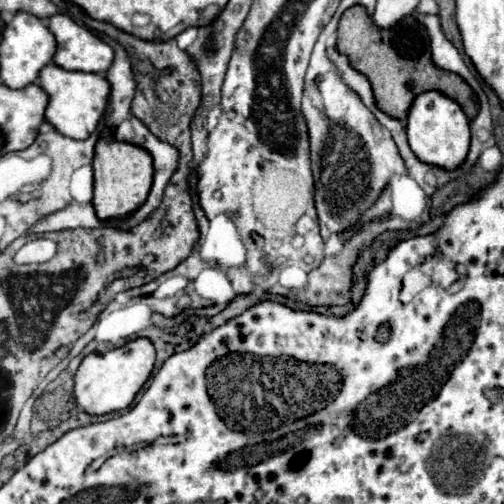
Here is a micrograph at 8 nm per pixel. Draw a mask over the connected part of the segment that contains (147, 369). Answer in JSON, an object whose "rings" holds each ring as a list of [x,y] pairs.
{"rings":[[[134,339],[124,347],[112,349],[106,355],[90,353],[82,359],[74,375],[74,399],[76,405],[88,415],[106,415],[130,407],[136,393],[142,389],[154,367],[154,345],[148,339]]]}

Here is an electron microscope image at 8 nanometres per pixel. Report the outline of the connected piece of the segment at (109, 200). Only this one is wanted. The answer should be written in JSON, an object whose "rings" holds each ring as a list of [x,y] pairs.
{"rings":[[[106,131],[104,137],[96,145],[94,155],[94,199],[92,205],[96,209],[98,219],[126,219],[130,217],[144,201],[148,199],[152,187],[152,157],[144,153],[144,149],[134,147],[130,143],[120,143],[110,137]]]}

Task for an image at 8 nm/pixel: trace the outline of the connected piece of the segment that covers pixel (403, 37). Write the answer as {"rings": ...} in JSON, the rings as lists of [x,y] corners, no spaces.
{"rings":[[[350,7],[340,19],[336,49],[338,53],[348,57],[352,69],[368,77],[378,109],[394,119],[406,121],[414,99],[426,91],[438,91],[454,99],[468,119],[474,119],[478,113],[478,99],[470,85],[454,73],[444,73],[442,69],[432,65],[428,53],[428,35],[414,17],[404,17],[404,21],[400,21],[394,29],[380,31],[376,29],[376,25],[372,25],[364,7]]]}

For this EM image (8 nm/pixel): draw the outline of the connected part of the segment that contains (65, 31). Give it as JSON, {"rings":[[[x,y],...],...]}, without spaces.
{"rings":[[[54,15],[50,17],[50,31],[56,37],[56,55],[54,55],[54,63],[66,71],[90,71],[90,73],[106,73],[112,65],[112,57],[114,57],[114,49],[104,43],[100,37],[92,35],[88,29],[76,25],[68,15]]]}

